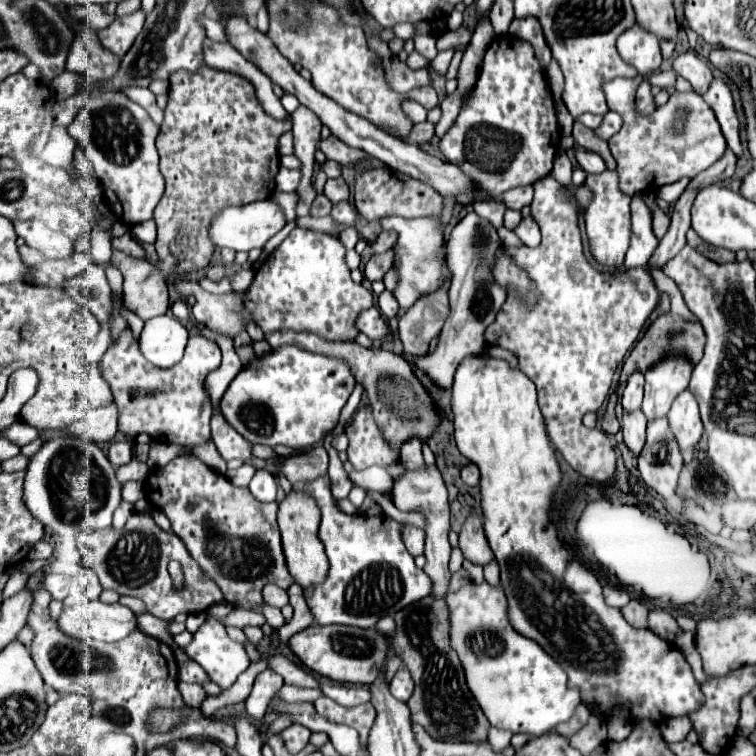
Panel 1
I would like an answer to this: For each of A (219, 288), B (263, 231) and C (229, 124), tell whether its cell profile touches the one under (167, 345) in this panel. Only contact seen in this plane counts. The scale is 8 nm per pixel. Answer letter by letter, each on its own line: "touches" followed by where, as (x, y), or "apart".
A: apart
B: apart
C: touches (157, 315)

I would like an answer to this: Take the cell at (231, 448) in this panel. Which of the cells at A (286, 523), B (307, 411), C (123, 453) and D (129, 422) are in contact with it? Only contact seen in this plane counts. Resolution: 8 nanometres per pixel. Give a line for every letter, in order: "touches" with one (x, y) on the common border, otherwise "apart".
A: apart
B: touches (233, 427)
C: apart
D: touches (210, 425)

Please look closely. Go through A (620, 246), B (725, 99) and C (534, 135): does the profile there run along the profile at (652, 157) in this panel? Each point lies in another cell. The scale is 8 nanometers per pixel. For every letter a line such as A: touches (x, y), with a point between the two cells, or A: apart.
A: touches (619, 184)
B: touches (716, 119)
C: apart

